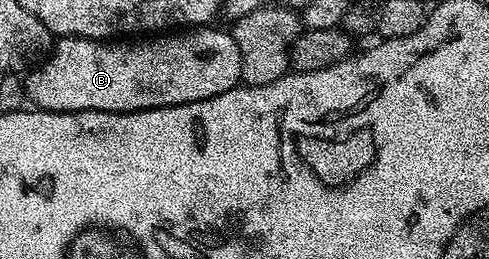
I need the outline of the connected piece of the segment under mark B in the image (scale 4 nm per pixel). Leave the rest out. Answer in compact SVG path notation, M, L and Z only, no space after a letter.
M196 26L191 30L176 30L171 34L152 34L147 38L140 38L137 44L132 42L101 42L87 40L81 36L65 36L57 39L54 51L45 59L44 63L31 69L26 76L26 96L33 100L37 109L45 112L81 112L82 110L98 110L99 112L141 112L151 108L165 108L166 106L178 106L186 102L198 102L206 98L214 98L214 94L226 94L226 90L237 87L241 83L242 56L238 54L238 42L234 42L231 31L224 32L217 26Z

